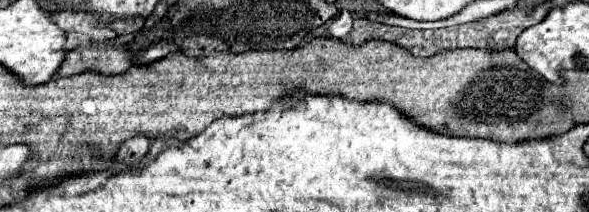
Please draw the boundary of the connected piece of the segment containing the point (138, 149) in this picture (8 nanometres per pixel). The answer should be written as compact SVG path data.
M137 135L135 139L129 139L125 141L121 147L119 147L119 153L117 153L117 159L119 163L125 163L125 165L137 165L149 151L149 145L151 141L143 135Z

